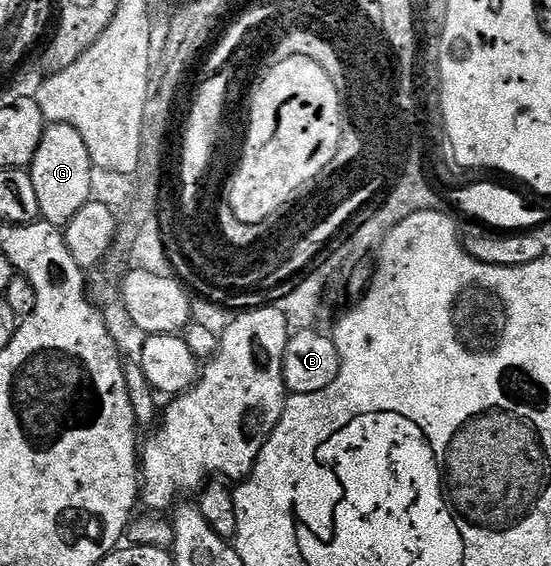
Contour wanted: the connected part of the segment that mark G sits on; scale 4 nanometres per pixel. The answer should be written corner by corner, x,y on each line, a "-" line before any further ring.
56,122
47,125
42,133
40,148
28,167
32,176
32,184
36,187
36,196
40,200
41,221
64,228
84,208
84,204
92,201
90,194
94,190
96,169
92,156
84,138
68,123

